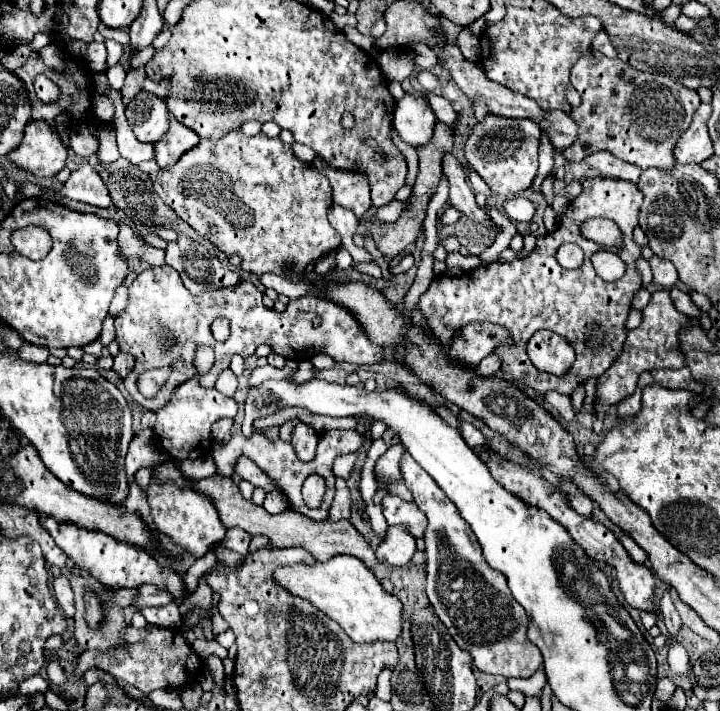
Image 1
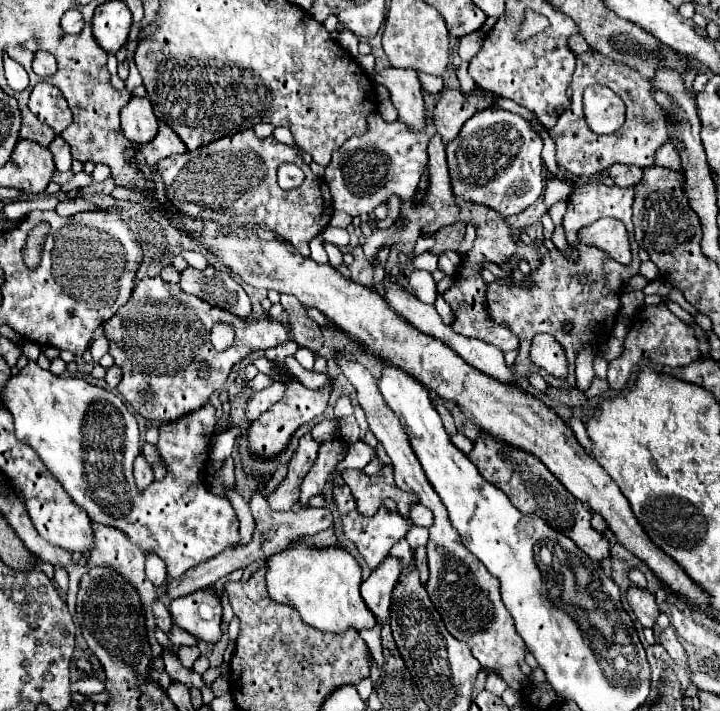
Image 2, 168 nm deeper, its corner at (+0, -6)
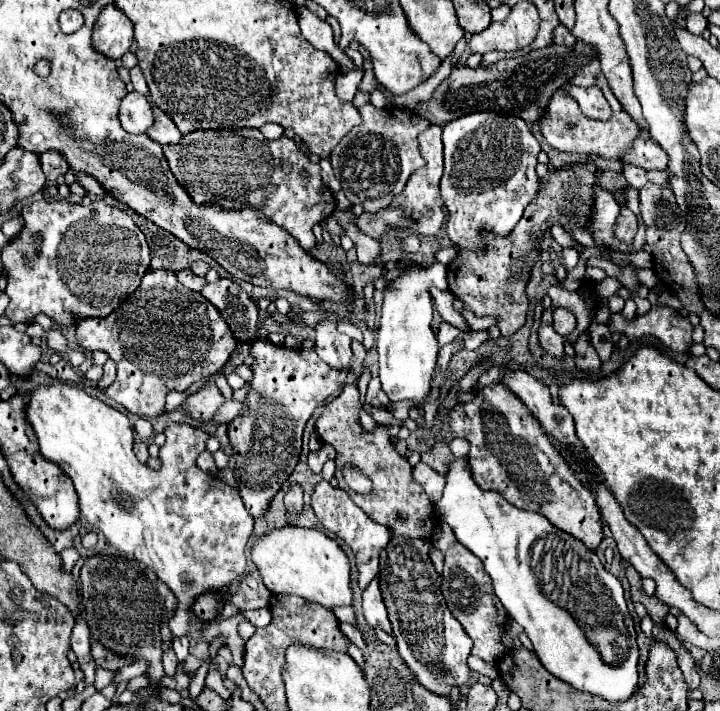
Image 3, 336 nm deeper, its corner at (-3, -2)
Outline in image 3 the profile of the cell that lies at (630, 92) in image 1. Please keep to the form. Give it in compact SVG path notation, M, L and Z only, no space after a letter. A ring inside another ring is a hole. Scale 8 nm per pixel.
M592 60L586 66L586 70L582 70L576 78L570 80L570 84L562 86L552 96L552 100L548 104L548 112L546 112L546 116L542 118L540 124L542 124L542 134L544 134L544 138L546 138L546 142L550 146L554 146L554 148L558 148L562 152L578 152L578 154L582 154L582 152L594 152L594 154L600 154L602 158L608 158L608 160L618 160L620 154L624 154L630 148L632 140L640 136L638 124L624 112L624 108L620 106L618 98L612 94L610 86L608 86L608 80L602 74L600 64L596 60ZM568 86L584 86L584 88L596 86L596 88L602 88L602 92L604 92L604 96L606 96L606 100L608 100L608 104L612 108L610 120L600 122L600 120L592 120L592 118L584 116L582 110L578 108L578 102L568 94Z

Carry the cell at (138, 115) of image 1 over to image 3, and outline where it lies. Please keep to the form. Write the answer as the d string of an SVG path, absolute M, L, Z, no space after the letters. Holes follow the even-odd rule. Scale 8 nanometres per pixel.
M138 92L126 94L120 104L120 122L122 122L122 128L130 134L146 132L154 122L152 108L150 108L146 96L142 96Z

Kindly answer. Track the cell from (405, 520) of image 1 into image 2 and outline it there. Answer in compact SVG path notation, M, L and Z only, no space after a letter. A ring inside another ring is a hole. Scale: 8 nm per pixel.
M347 486L333 488L333 498L335 498L337 508L339 508L339 514L341 514L345 536L357 544L359 552L363 554L363 558L367 560L367 564L371 566L371 570L377 568L383 562L383 558L389 554L391 546L397 540L401 540L413 528L413 520L411 518L405 518L399 512L387 512L383 506L375 512L375 516L369 516L369 518L367 516L361 516L361 512L357 512L357 504L353 500L353 494L349 492Z

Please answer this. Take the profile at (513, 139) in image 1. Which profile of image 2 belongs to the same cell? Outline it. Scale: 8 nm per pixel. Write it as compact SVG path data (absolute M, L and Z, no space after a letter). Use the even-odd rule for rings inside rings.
M493 106L477 112L445 150L455 196L511 216L523 212L543 194L543 140L525 118L509 110Z

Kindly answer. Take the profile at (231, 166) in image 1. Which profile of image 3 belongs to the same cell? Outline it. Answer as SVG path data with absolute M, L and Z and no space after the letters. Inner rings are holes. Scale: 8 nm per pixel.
M256 128L200 130L182 136L180 144L164 146L164 154L172 174L196 204L216 204L226 210L268 208L268 220L294 236L304 250L310 250L316 244L312 226L324 222L336 208L334 194L330 188L324 188L320 180L320 166L310 162L296 142L286 136L266 140ZM282 160L292 162L290 174L282 170ZM302 172L308 176L302 176Z

